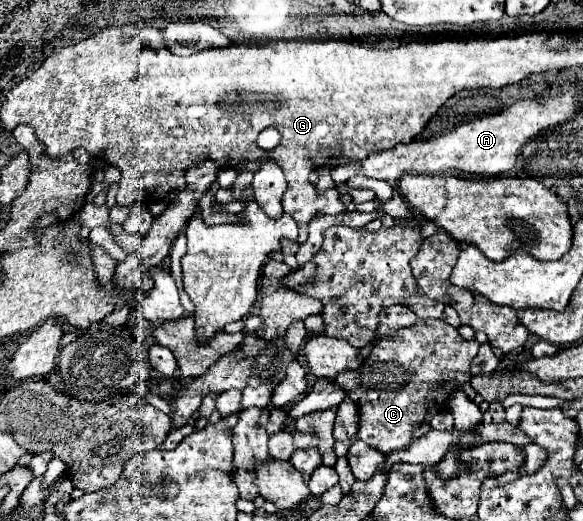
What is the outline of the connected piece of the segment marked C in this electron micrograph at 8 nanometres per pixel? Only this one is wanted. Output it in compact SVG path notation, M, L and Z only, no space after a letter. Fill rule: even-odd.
M417 320L413 326L395 332L395 336L381 338L361 368L335 378L359 406L359 440L385 454L405 450L431 430L431 418L445 410L455 390L461 388L473 400L477 392L469 384L469 364L477 356L479 346L477 340L463 340L457 328L445 320Z

